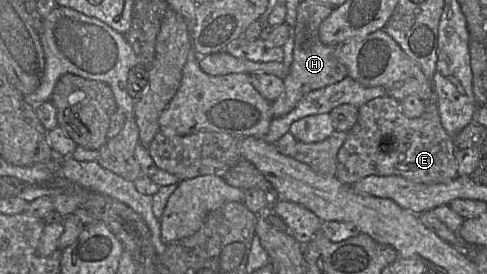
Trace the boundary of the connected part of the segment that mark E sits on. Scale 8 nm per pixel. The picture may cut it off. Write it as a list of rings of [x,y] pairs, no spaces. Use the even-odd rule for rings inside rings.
[[[389,95],[372,99],[358,108],[357,121],[347,132],[337,154],[336,177],[347,185],[353,185],[369,175],[397,175],[423,184],[445,183],[459,176],[455,145],[442,126],[436,100],[427,101],[425,111],[417,118],[408,118],[401,110],[400,102]]]

